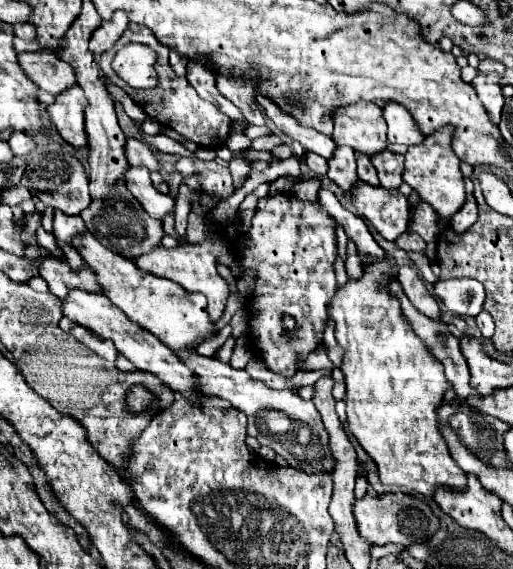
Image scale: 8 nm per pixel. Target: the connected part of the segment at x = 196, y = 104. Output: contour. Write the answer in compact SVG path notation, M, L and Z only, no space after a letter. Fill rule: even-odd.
M134 22L128 24L124 36L118 40L118 46L126 46L126 44L130 44L130 42L146 44L146 46L150 46L150 48L158 54L158 60L156 60L158 88L138 90L138 88L128 86L126 82L122 82L122 80L112 72L112 68L110 68L110 62L112 62L112 58L114 58L114 48L110 48L110 50L106 50L106 52L102 54L102 60L100 60L100 70L102 70L102 74L104 74L106 78L110 78L116 86L120 86L138 106L142 106L144 112L146 112L150 118L154 118L156 122L160 122L160 124L164 124L164 126L176 130L176 132L178 132L180 136L184 136L186 140L190 140L190 142L194 142L194 144L198 144L198 146L202 146L202 148L212 148L212 150L224 146L224 144L226 144L226 138L230 136L230 124L232 124L230 118L228 118L226 114L222 114L218 108L214 108L214 104L202 100L202 98L196 94L196 90L188 84L186 78L176 76L176 72L172 70L172 66L170 66L170 62L168 62L168 48L162 46L162 44L156 40L156 36L154 36L146 26L140 26L140 24L134 24Z

